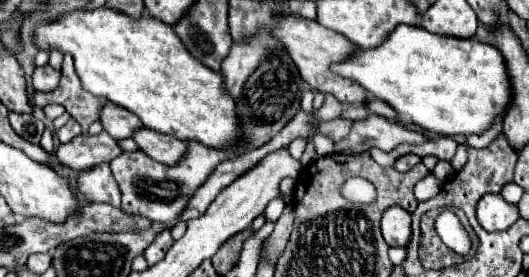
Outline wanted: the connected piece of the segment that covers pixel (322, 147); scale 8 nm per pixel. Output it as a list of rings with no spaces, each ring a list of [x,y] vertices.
[[[315,136],[315,138],[313,138],[313,144],[315,144],[319,156],[329,156],[329,154],[333,154],[333,148],[331,148],[333,142],[327,140],[325,136]]]

